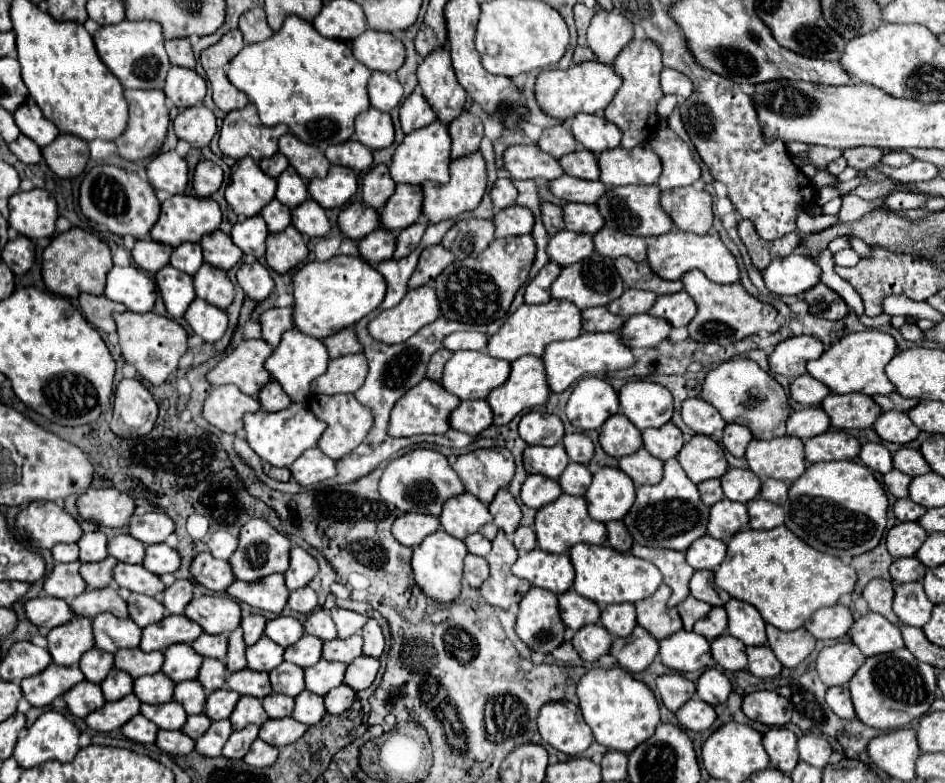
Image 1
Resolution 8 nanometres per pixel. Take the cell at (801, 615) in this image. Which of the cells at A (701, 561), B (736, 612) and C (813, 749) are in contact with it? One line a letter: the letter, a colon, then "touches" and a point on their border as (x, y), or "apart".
A: touches (724, 557)
B: touches (752, 606)
C: apart

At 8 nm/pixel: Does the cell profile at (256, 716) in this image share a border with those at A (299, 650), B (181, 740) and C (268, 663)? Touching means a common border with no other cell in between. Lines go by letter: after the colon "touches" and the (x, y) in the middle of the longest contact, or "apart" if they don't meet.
A: apart
B: apart
C: apart

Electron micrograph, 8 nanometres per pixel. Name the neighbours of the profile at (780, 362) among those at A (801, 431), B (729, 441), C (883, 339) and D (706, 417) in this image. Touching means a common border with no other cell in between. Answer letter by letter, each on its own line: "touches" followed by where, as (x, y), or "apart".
A: apart
B: apart
C: touches (812, 359)
D: apart

